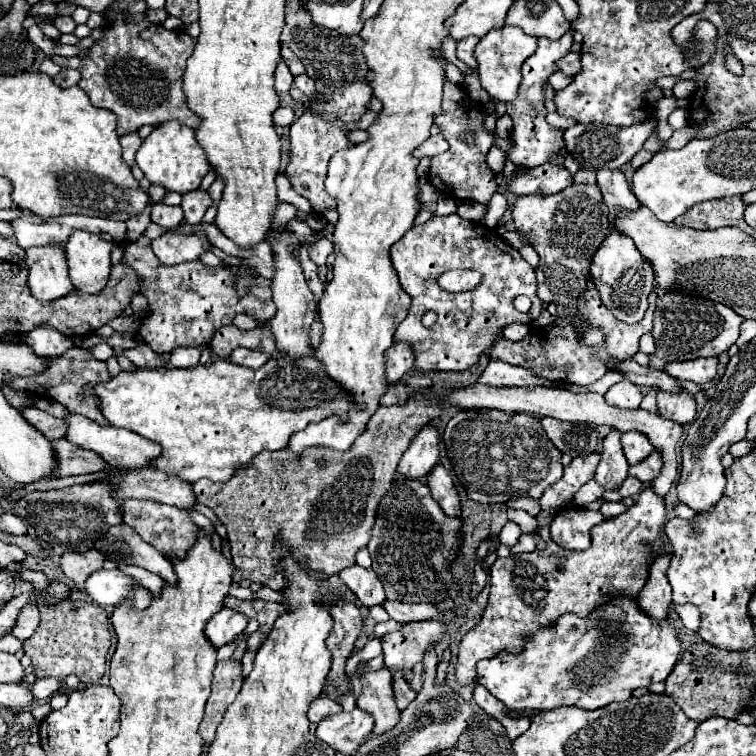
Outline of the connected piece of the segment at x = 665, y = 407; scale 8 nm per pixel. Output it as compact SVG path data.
M657 389L657 405L659 405L659 413L663 417L673 419L681 425L691 423L697 415L695 397L687 389L681 389L679 393L669 393L669 391Z

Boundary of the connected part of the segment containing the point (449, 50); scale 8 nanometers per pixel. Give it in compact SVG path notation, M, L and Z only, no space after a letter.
M446 37L443 41L442 51L447 59L459 67L460 71L469 71L469 67L460 61L456 56L456 41L451 37Z

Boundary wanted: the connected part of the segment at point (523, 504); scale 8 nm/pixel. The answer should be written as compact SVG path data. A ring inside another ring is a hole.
M519 497L519 499L511 499L507 505L509 505L509 507L513 507L513 509L523 509L523 511L527 511L527 513L533 517L536 517L541 511L537 500L531 499L531 497Z

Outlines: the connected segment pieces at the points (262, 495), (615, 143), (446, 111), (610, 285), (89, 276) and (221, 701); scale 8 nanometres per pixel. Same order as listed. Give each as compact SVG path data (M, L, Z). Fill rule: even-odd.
M413 393L409 397L409 403L405 407L379 407L369 419L365 433L361 433L353 447L345 453L339 451L329 451L327 447L309 447L305 455L301 455L301 463L293 459L293 451L281 449L281 451L263 451L259 453L253 463L245 469L239 469L237 475L233 475L231 481L227 483L213 483L209 479L199 479L195 483L195 495L197 501L211 507L215 513L215 507L221 507L217 513L219 521L227 527L227 537L231 543L231 555L233 555L233 581L257 581L261 585L271 587L273 591L281 591L285 587L285 575L277 571L277 551L273 547L277 545L277 539L285 539L301 559L305 559L305 567L309 571L317 571L319 579L329 579L329 575L337 575L345 567L351 567L355 563L355 553L369 543L369 535L375 523L377 507L381 499L385 497L385 491L389 491L393 479L395 479L395 469L409 447L409 441L417 435L419 427L429 425L433 419L441 415L441 399L433 395L423 395L423 393ZM317 461L325 461L321 467Z
M645 121L645 123L633 123L633 127L613 127L613 125L583 125L577 123L565 131L565 147L573 155L575 163L581 169L619 169L625 165L641 147L643 143L653 135L657 127L657 121Z
M445 81L443 113L435 117L435 123L441 127L441 135L447 139L449 151L439 155L439 161L431 161L429 179L443 195L451 195L457 201L489 203L493 193L499 189L497 175L485 163L485 155L493 145L493 135L483 129L483 119L483 107L471 101L459 85Z
M613 231L595 251L589 273L599 289L601 301L619 321L637 323L643 319L647 309L647 295L653 289L655 275L653 275L653 267L649 267L649 263L645 263L643 255L637 251L633 239L621 235L619 231Z
M75 231L69 237L65 245L69 275L79 291L99 293L105 289L111 271L111 247L111 241L103 241L87 231Z
M227 659L217 663L213 673L213 685L211 685L211 697L205 705L205 719L199 725L199 733L209 745L215 739L215 729L223 719L225 709L233 703L239 689L243 685L241 677L241 663Z

